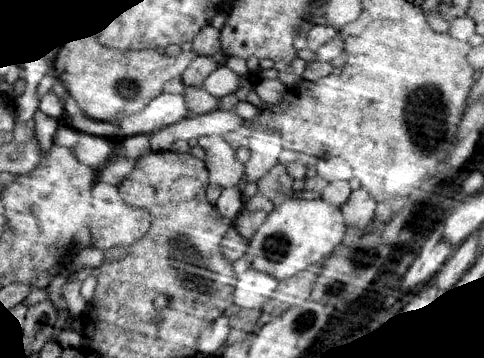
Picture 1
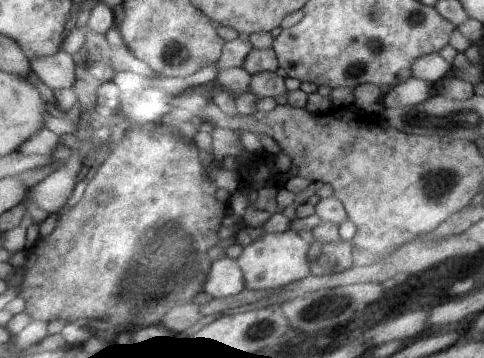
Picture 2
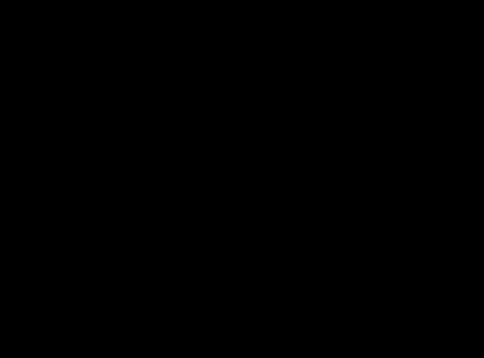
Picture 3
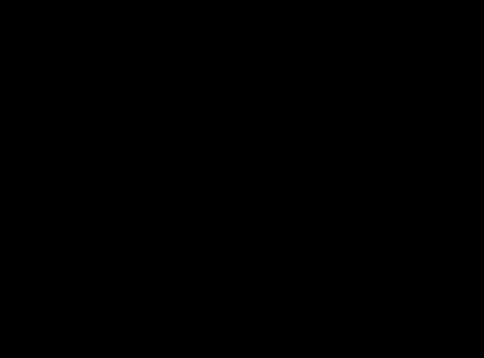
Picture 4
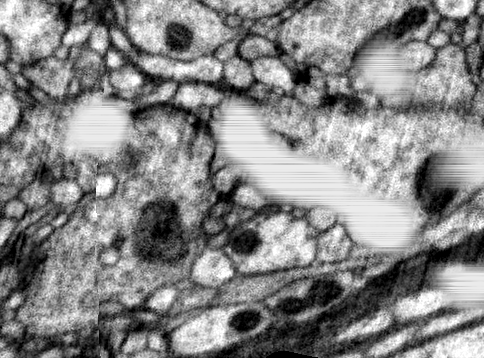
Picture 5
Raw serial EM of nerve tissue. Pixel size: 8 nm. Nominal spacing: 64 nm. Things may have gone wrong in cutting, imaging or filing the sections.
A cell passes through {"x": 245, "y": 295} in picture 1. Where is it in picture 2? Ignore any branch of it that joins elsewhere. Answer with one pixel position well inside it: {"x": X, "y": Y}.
{"x": 227, "y": 278}

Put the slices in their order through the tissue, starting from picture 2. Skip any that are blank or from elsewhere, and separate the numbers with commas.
2, 5, 1

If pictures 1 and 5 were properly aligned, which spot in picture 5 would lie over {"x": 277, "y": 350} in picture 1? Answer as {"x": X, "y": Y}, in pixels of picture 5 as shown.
{"x": 201, "y": 335}

